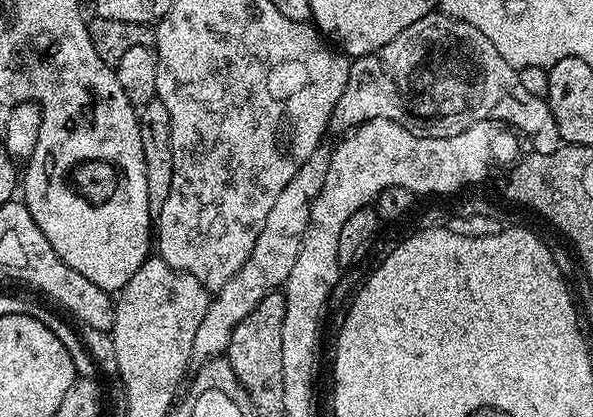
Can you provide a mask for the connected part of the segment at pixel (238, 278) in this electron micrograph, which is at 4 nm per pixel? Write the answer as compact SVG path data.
M323 144L318 147L308 160L304 160L300 172L288 180L284 192L272 204L272 212L268 212L268 220L264 220L264 228L260 228L260 236L256 236L256 244L252 244L252 256L244 260L244 268L224 284L210 299L208 312L204 312L204 320L200 320L200 328L196 331L194 345L195 363L201 364L212 358L223 357L232 340L232 332L236 332L236 324L248 316L264 300L264 296L275 293L285 287L288 272L292 272L292 264L296 264L296 256L300 256L302 236L310 223L310 209L320 192L324 188L324 176L328 176L331 147Z

